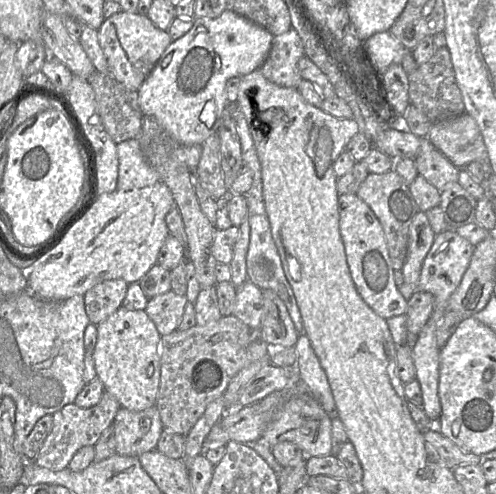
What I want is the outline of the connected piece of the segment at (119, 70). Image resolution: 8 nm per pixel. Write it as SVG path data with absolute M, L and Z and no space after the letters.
M120 11L105 18L98 31L98 41L105 54L110 75L126 91L137 91L152 71L172 39L168 30L155 26L147 15Z

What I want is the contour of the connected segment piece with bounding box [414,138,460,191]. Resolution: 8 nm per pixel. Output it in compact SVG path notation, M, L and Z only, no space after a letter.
M427 138L422 141L414 160L418 174L439 191L447 184L458 181L460 169L455 167Z

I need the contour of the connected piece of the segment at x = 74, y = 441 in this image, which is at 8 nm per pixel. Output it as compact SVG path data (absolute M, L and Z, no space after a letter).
M105 391L99 403L91 408L83 409L74 403L65 405L52 415L52 430L33 462L37 466L51 471L66 469L79 449L96 445L103 431L112 425L119 407L117 400Z

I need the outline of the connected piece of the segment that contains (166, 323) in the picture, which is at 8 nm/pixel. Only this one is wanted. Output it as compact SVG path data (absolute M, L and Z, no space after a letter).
M173 291L149 299L145 312L155 324L161 336L177 330L188 300L185 295Z

